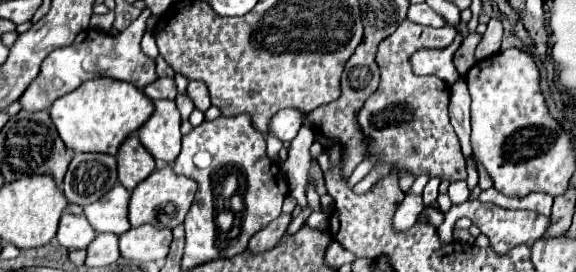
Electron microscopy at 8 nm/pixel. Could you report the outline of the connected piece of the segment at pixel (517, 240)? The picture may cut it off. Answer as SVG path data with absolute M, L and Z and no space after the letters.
M474 199L474 201L464 201L460 205L452 205L450 211L444 215L444 223L438 227L440 239L444 243L452 241L452 227L460 217L468 217L490 239L492 249L496 249L496 253L500 253L500 255L508 253L508 249L522 245L522 243L532 245L534 241L544 237L548 225L550 225L550 217L546 217L546 215L538 215L534 211L508 211L508 209L500 209L496 205L488 205L488 203Z

